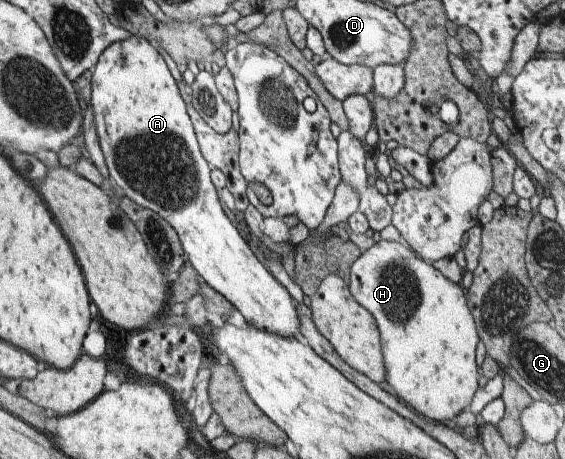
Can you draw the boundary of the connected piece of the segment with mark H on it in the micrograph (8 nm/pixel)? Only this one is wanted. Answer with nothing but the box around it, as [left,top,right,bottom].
[350,241,481,423]

